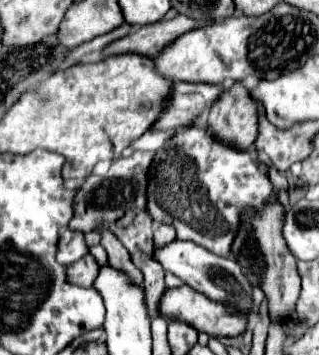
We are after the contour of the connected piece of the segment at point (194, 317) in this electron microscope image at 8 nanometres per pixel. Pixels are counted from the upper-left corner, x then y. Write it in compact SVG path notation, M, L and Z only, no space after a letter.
M180 285L180 287L168 287L162 293L162 301L158 311L162 311L162 317L168 321L184 321L190 323L190 327L194 327L196 331L208 333L210 337L236 337L244 331L248 317L242 313L236 313L234 309L226 307L224 303L216 303L212 299L208 299L206 295L200 295L198 291L190 289L188 285Z

